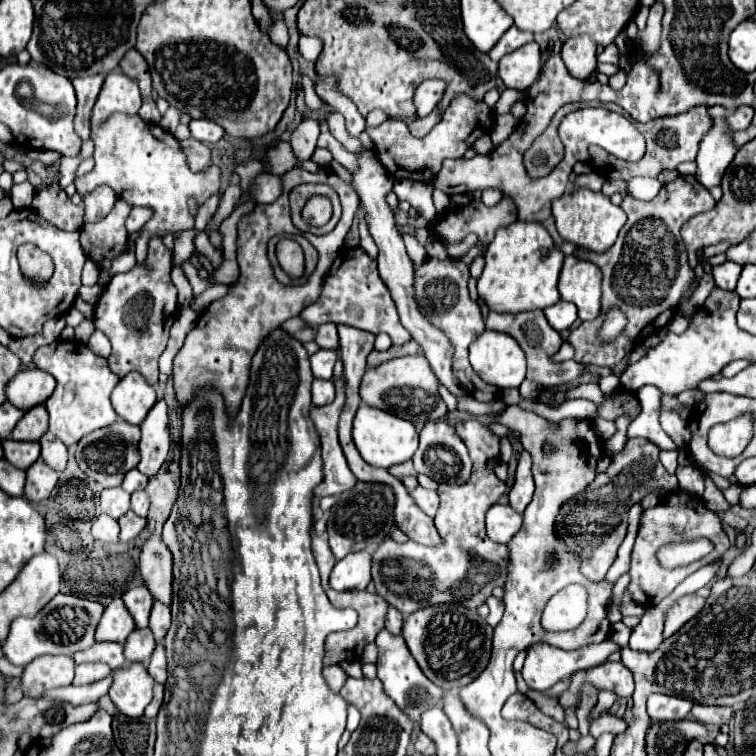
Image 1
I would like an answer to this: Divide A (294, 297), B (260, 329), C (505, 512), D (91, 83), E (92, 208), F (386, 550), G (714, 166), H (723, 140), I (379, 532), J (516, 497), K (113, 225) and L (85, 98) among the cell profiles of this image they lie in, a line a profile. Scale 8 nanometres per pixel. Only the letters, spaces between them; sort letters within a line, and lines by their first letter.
A B
C
D L
E
F
G H
I
J
K

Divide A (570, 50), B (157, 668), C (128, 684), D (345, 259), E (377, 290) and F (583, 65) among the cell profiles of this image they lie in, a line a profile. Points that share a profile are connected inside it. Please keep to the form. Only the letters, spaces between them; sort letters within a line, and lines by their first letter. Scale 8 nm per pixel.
A F
B
C
D E

